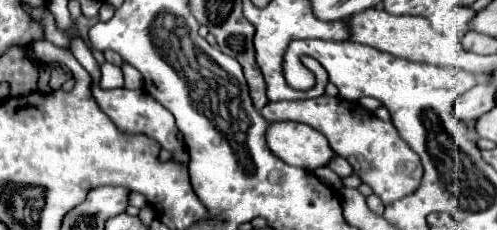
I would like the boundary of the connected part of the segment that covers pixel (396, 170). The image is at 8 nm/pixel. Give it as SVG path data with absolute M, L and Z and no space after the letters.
M327 94L311 100L297 102L269 102L259 110L261 116L269 122L299 122L307 124L313 130L321 132L335 154L343 156L355 170L355 174L373 188L373 192L383 200L383 204L391 204L415 192L421 184L423 168L419 156L403 142L391 122L379 120L373 112L365 110L359 102L349 102L343 98L331 98Z

